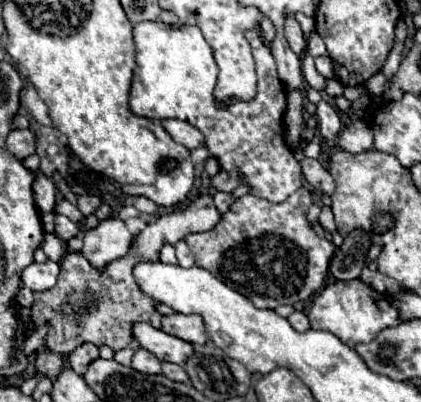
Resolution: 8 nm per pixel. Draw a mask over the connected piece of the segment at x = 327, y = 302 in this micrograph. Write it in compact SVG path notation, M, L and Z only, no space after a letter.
M352 279L346 283L336 281L332 285L326 285L314 297L312 307L308 311L308 319L312 329L330 331L348 347L356 347L358 343L370 343L376 337L376 331L382 331L384 327L392 327L404 321L394 303L388 299L388 295L374 291L360 279Z

